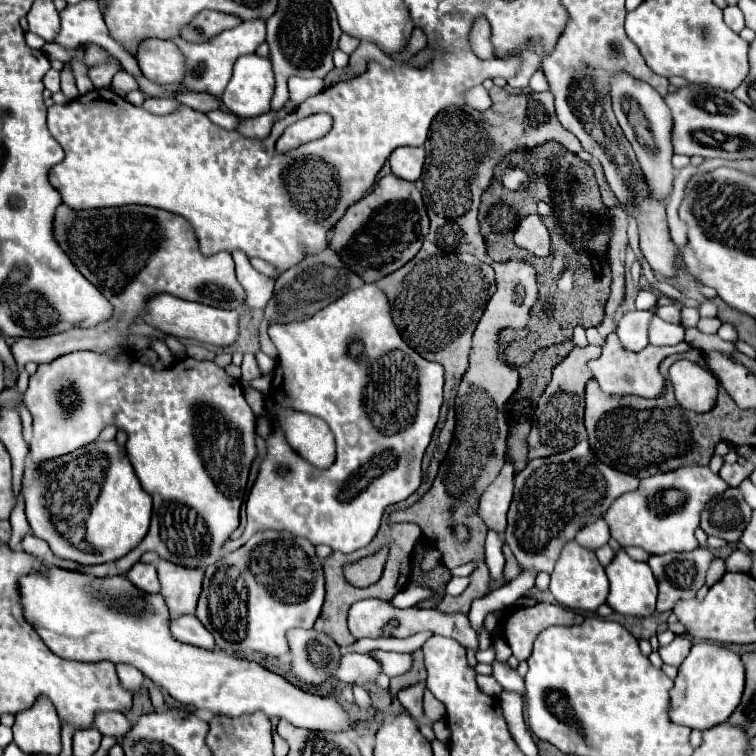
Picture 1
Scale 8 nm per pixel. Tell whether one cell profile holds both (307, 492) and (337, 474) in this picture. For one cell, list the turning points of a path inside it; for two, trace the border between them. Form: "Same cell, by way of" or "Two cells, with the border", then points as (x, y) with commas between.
Same cell, by way of (321, 480)

